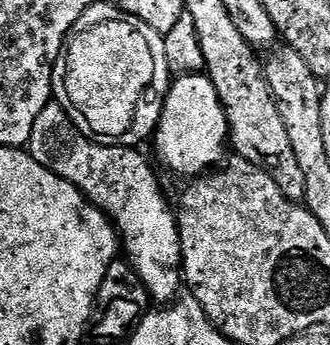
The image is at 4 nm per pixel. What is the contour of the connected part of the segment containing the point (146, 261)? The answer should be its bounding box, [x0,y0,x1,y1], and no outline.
[29,101,183,305]

